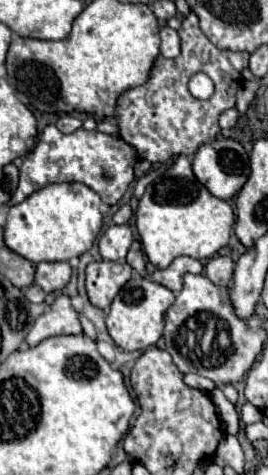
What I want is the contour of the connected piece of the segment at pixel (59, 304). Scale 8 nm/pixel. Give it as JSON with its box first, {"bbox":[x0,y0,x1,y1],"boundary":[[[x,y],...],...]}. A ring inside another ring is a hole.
{"bbox":[26,296,80,346],"boundary":[[[58,296],[48,312],[44,312],[32,326],[32,330],[26,336],[26,342],[30,346],[36,346],[48,336],[58,334],[80,334],[80,314],[72,308],[68,296]]]}

